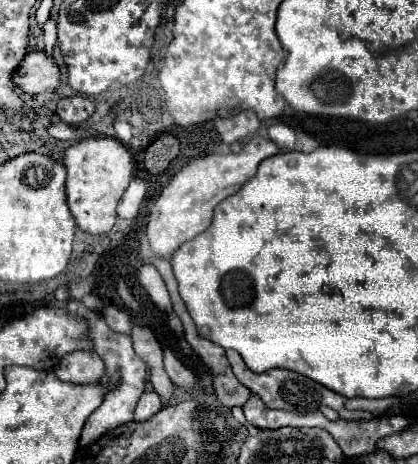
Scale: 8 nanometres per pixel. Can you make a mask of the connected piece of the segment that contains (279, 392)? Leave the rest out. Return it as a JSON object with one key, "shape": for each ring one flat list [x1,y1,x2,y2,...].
{"shape":[[226,350,226,356,228,356,228,362,234,370,234,376,244,384,248,386,254,394,258,394,262,398,262,402,268,406,268,408,274,408,274,410,286,410,286,412,294,412,294,414,306,414,306,412,316,412,320,410,322,406,328,406,336,412,340,412,344,408,344,396,324,388,322,384,302,376,302,374,296,374,296,372,290,372,290,370,268,370,268,372,262,372,262,374,256,374,256,372,250,372,244,364,244,360,240,358,240,354,236,350]]}

